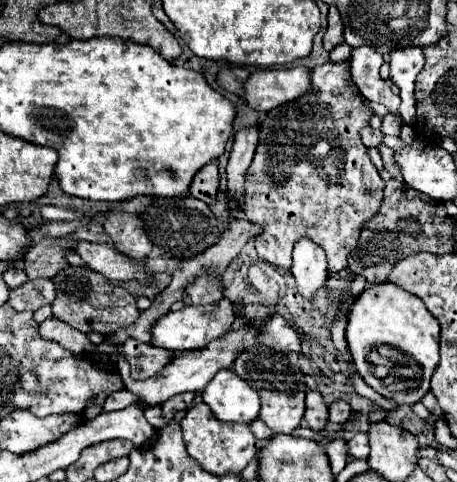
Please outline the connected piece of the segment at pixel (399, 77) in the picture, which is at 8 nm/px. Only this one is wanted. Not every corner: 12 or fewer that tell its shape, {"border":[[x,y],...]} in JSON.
{"border":[[420,47],[390,53],[390,79],[400,87],[400,113],[414,123],[414,81]]}

